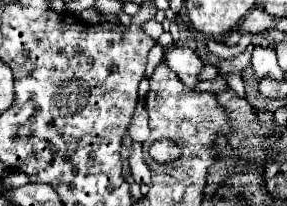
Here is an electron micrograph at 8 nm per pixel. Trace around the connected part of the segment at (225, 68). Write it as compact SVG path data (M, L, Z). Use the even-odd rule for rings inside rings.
M249 45L241 55L237 55L235 59L222 59L218 64L218 71L221 75L227 75L227 73L237 73L237 75L243 75L243 71L247 69L249 61L251 61L251 51L255 49L255 45Z

